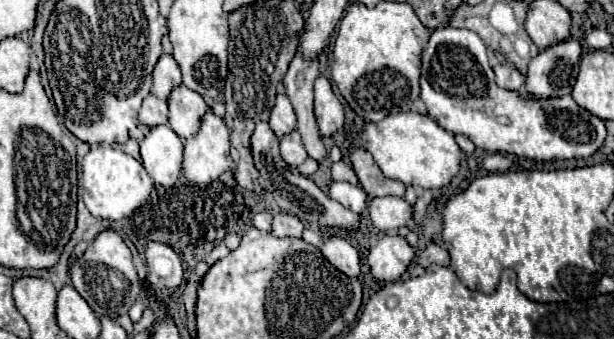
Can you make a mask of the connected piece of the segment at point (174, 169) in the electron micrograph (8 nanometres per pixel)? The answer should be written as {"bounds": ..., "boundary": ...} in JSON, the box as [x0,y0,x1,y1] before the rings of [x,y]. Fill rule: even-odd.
{"bounds":[140,126,182,186],"boundary":[[[154,126],[140,144],[146,172],[156,184],[172,186],[182,170],[182,142],[170,126]]]}

